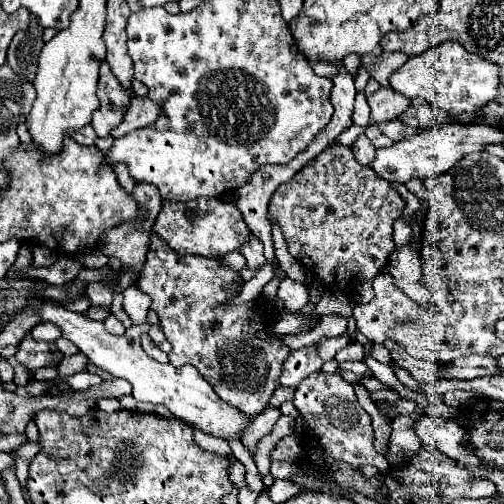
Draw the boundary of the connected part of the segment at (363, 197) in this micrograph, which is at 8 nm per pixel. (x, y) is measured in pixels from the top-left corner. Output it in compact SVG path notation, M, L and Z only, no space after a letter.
M331 145L319 157L309 161L291 181L277 187L269 203L269 217L279 219L285 233L289 253L305 267L305 271L319 279L325 289L333 293L353 293L365 281L373 281L375 275L387 265L387 257L393 251L393 223L401 217L405 201L391 183L375 179L371 169L359 165L345 145Z

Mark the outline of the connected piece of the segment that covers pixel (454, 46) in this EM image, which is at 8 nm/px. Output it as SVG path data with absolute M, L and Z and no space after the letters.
M445 41L437 47L423 51L421 55L409 57L407 63L389 77L389 83L397 93L409 99L423 97L435 107L441 107L451 115L459 115L477 111L497 97L499 67L475 53L467 53L461 43Z

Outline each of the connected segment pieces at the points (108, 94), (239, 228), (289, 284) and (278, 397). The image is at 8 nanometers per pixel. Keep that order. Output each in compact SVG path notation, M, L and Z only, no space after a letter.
M105 61L101 63L97 97L101 105L95 111L91 125L99 137L111 137L111 131L125 117L125 111L131 103L131 93L115 79L115 75L111 75L111 69L107 67Z
M195 199L191 203L165 203L155 219L153 231L179 255L203 255L225 257L239 249L247 241L249 229L241 211L233 203L221 203L219 199Z
M289 277L281 281L277 291L277 296L283 299L285 307L289 307L291 311L299 311L307 303L307 295L309 295L307 285L303 285L299 281L293 281Z
M277 387L275 389L275 393L273 393L273 397L271 397L271 407L275 407L275 409L279 409L285 401L291 401L293 399L293 389L285 389L285 387Z

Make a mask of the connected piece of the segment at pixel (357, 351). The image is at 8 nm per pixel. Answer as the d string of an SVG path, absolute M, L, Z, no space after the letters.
M352 342L350 346L347 346L339 350L335 355L335 360L338 363L346 361L364 361L365 353L363 345L359 345L357 342Z

